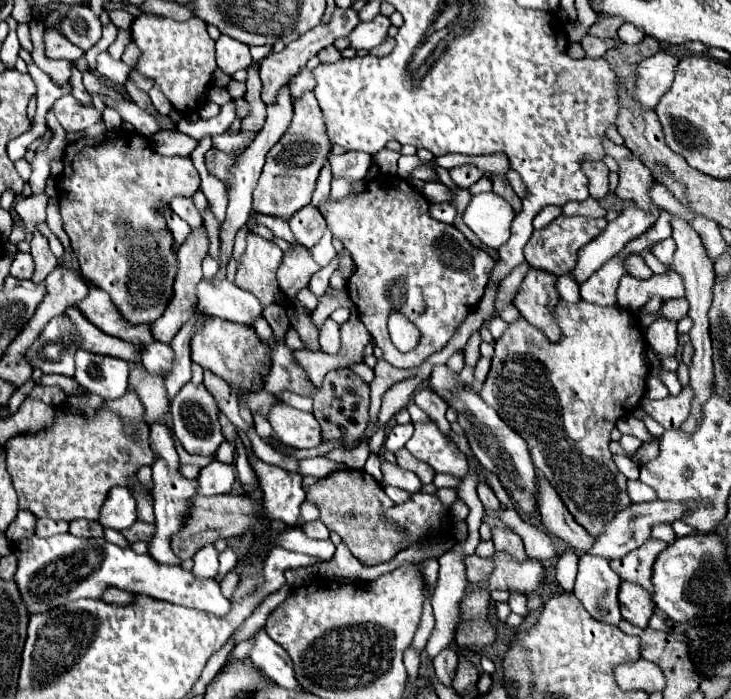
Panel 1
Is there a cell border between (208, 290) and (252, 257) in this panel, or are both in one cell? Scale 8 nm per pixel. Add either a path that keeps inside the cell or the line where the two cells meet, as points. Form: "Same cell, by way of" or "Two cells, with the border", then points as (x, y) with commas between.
Two cells, with the border (234, 282), (239, 288), (254, 294), (262, 304), (263, 309)

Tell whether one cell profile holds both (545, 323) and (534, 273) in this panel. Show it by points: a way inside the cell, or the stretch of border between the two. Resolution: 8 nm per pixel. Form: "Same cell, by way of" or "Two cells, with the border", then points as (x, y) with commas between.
Same cell, by way of (534, 307), (531, 281)

